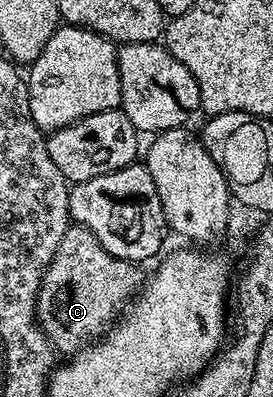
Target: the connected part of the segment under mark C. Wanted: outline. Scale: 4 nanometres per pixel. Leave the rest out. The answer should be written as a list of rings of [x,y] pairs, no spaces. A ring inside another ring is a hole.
[[[73,223],[62,234],[36,299],[36,320],[57,353],[72,354],[85,347],[95,337],[92,335],[117,315],[116,308],[123,309],[131,301],[142,287],[142,275],[136,268],[135,263],[111,256],[96,235],[81,224]]]

